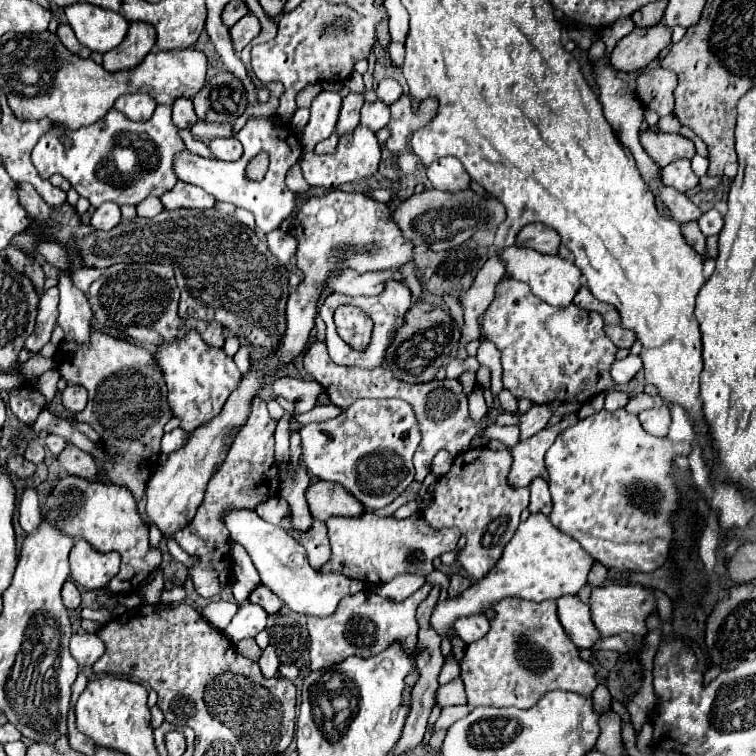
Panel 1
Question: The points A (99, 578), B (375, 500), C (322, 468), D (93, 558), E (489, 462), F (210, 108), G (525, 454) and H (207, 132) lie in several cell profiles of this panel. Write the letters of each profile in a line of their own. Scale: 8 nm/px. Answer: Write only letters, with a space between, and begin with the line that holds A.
A D
B C
E
F
G
H

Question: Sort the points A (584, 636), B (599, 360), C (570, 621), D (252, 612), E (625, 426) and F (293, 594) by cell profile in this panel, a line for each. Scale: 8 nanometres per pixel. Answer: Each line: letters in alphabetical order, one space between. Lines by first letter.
A C
B
D
E
F

